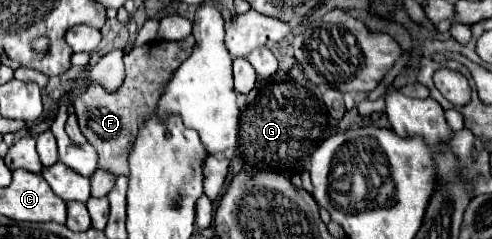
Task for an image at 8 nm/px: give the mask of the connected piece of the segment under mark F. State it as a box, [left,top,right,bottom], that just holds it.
[73,35,193,175]

